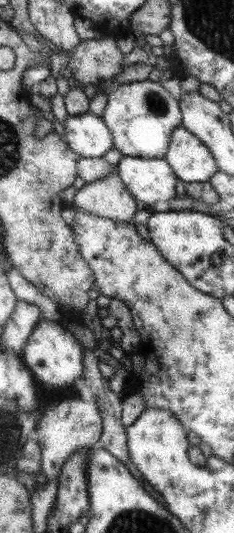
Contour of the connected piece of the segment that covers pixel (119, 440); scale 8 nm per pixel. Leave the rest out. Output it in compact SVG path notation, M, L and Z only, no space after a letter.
M82 350L83 383L90 390L101 422L101 433L94 447L103 448L126 466L128 451L126 446L126 429L121 424L122 405L120 395L110 391L108 381L97 370L98 355L96 351Z

